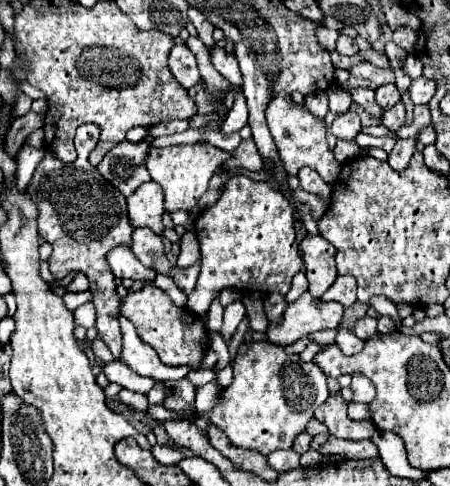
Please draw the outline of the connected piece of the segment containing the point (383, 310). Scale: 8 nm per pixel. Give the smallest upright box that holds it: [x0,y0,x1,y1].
[372,296,404,330]

